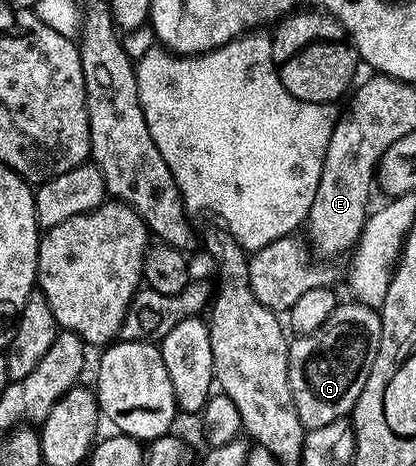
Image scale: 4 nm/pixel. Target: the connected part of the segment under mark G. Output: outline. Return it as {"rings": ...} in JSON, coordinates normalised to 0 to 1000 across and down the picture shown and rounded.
{"rings":[[[817,650],[752,717],[709,721],[692,751],[695,833],[728,916],[786,914],[851,876],[916,742],[918,676],[882,652]]]}

